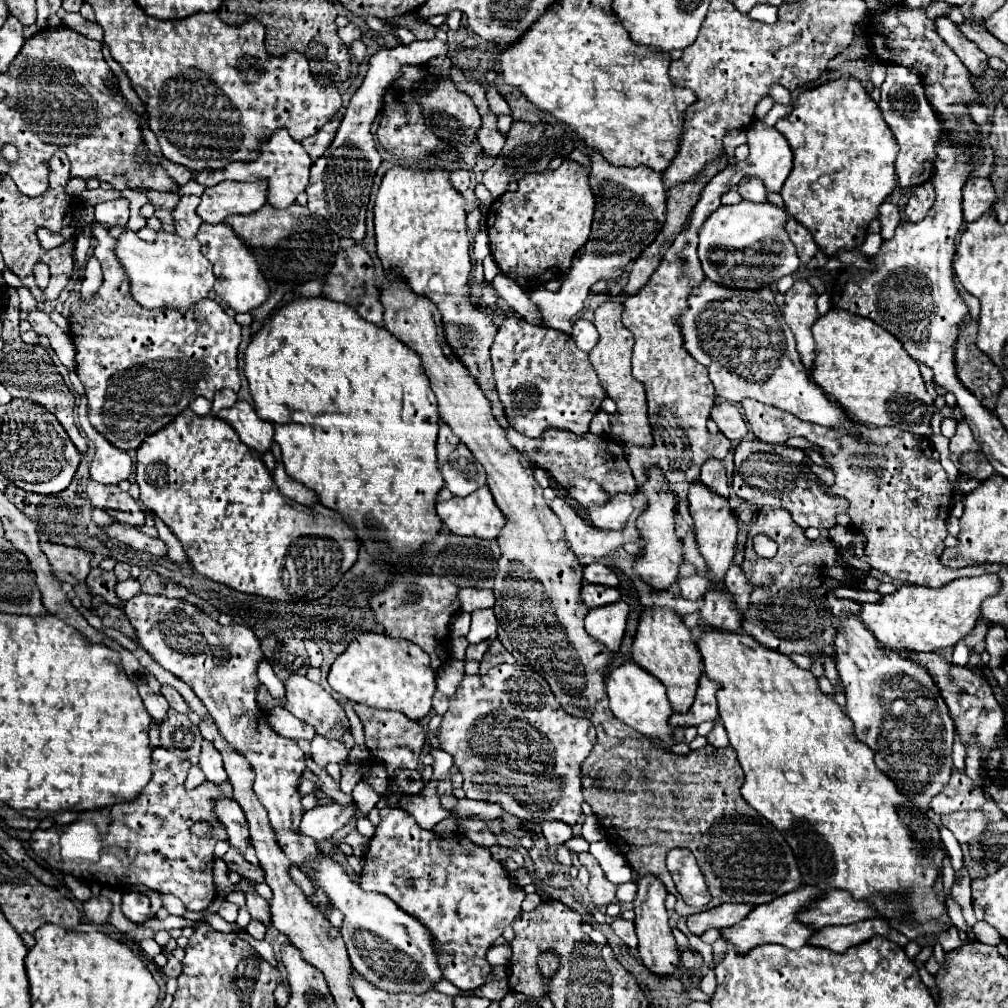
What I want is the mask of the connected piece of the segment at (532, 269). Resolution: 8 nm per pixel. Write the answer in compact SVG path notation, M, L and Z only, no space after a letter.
M564 160L554 172L526 174L516 192L494 200L488 212L488 236L492 256L504 276L512 278L524 292L532 292L546 280L562 278L574 254L588 242L594 218L594 194L588 182L590 170Z

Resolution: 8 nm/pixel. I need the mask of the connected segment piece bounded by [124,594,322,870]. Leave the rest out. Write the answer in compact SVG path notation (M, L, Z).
M138 594L124 604L124 612L136 628L138 644L162 668L184 680L194 690L208 714L214 718L222 736L246 754L246 760L252 764L256 774L254 792L260 804L268 810L278 846L292 866L312 870L322 852L312 838L302 838L296 832L298 822L306 812L298 792L300 776L306 770L306 754L294 740L274 734L266 722L266 712L256 704L256 690L260 684L256 668L262 660L260 640L246 626L222 626L208 618L200 608L182 600L170 600L166 596Z

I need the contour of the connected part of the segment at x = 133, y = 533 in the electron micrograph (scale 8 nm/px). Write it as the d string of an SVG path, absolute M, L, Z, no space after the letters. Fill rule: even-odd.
M110 524L110 526L102 526L102 532L114 540L118 540L120 544L130 546L132 550L140 550L140 552L148 552L154 556L166 556L166 546L160 538L150 538L144 532L140 532L134 526L128 524Z

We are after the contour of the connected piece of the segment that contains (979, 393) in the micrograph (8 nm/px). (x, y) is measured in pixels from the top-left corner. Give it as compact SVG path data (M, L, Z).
M966 320L962 324L960 334L956 338L956 370L958 380L980 400L980 404L988 410L994 410L998 392L1002 390L1002 376L1000 370L974 346L976 338L976 320Z

